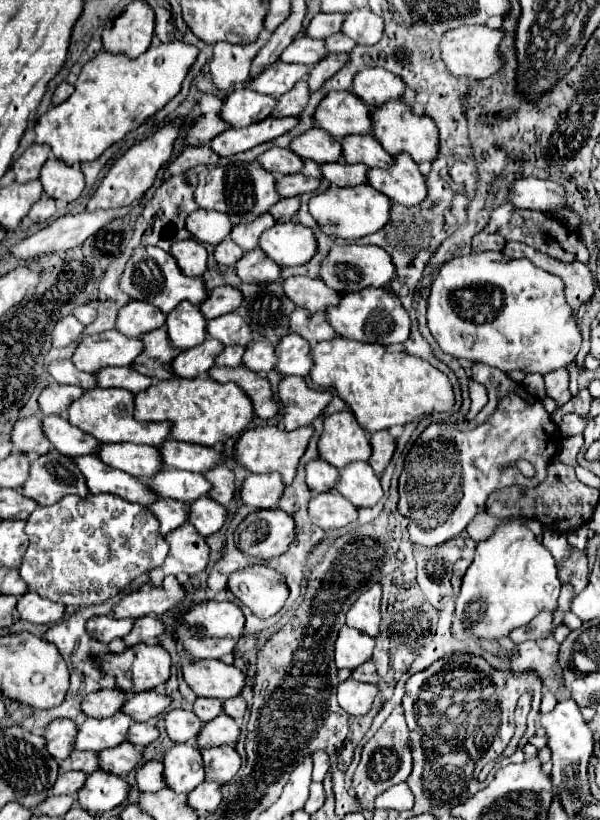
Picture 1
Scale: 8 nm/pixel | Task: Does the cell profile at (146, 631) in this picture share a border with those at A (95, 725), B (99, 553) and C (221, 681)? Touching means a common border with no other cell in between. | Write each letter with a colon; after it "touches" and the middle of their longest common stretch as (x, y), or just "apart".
A: apart
B: apart
C: apart

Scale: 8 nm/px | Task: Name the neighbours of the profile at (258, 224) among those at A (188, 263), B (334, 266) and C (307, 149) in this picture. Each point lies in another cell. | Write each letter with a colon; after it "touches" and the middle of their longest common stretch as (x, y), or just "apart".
A: apart
B: apart
C: apart

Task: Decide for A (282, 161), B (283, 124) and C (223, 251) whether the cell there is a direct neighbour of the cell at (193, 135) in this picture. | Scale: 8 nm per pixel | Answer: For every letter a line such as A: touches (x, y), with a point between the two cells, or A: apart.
A: apart
B: touches (216, 135)
C: apart

